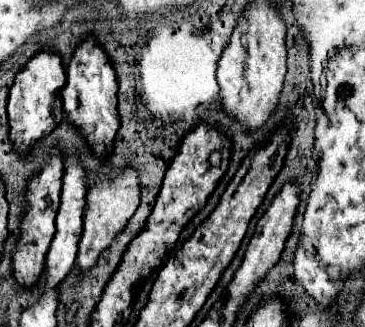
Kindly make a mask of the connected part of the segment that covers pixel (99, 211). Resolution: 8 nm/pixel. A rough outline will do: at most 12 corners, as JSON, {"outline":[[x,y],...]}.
{"outline":[[133,168],[87,194],[77,266],[87,272],[139,206]]}

